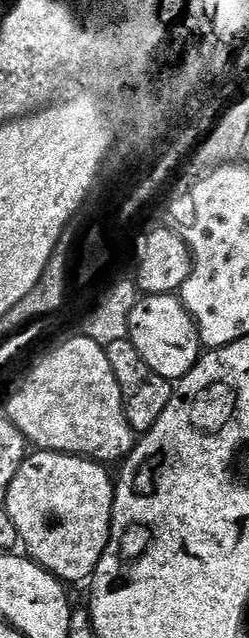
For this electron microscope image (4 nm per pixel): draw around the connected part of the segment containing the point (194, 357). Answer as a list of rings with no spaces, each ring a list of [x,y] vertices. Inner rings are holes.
[[[143,294],[132,309],[128,337],[132,345],[136,345],[136,353],[148,361],[148,369],[156,369],[160,377],[171,381],[183,379],[197,365],[204,351],[194,318],[186,311],[181,298],[174,295]]]

